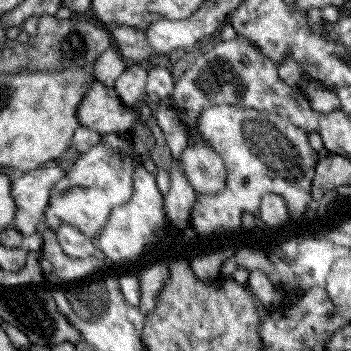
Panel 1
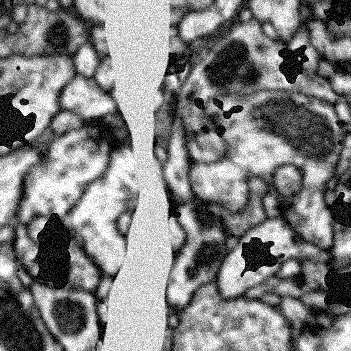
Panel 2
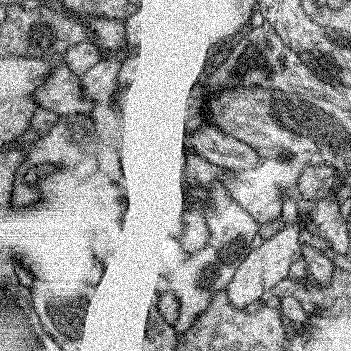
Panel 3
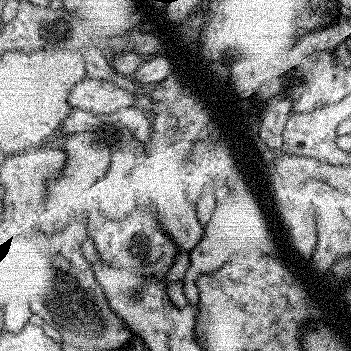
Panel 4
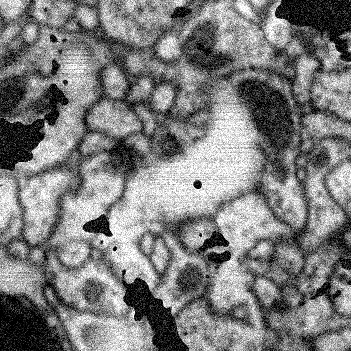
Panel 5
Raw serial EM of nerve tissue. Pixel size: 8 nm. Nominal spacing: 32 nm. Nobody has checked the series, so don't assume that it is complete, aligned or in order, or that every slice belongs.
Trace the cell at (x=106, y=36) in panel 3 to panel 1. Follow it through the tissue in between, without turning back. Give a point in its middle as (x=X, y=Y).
(x=132, y=44)

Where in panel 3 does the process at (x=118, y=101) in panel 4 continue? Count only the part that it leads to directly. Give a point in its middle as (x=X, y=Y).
(x=61, y=94)

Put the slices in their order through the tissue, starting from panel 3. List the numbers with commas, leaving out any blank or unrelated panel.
3, 1, 2, 5, 4

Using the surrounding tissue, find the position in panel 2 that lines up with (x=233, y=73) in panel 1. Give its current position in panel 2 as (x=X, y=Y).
(x=247, y=56)

